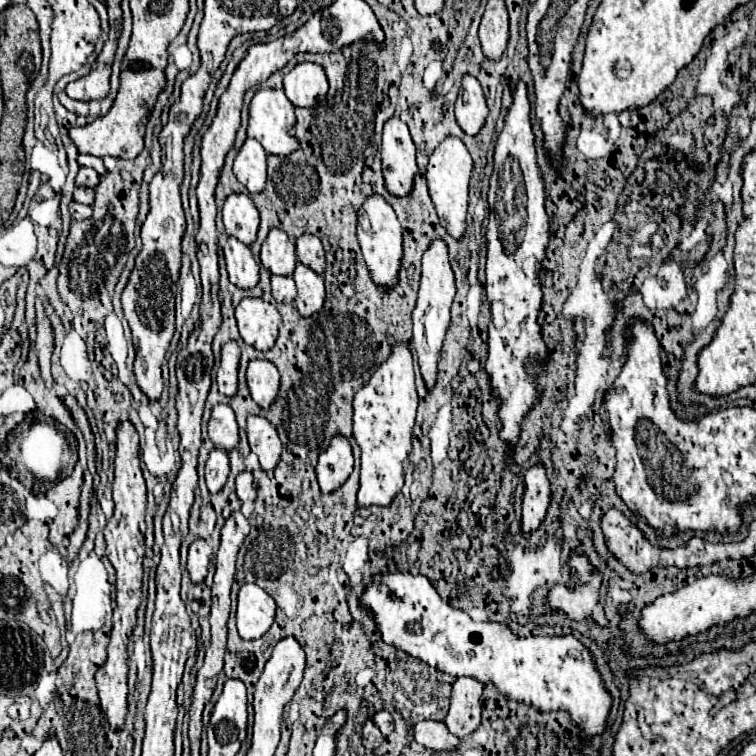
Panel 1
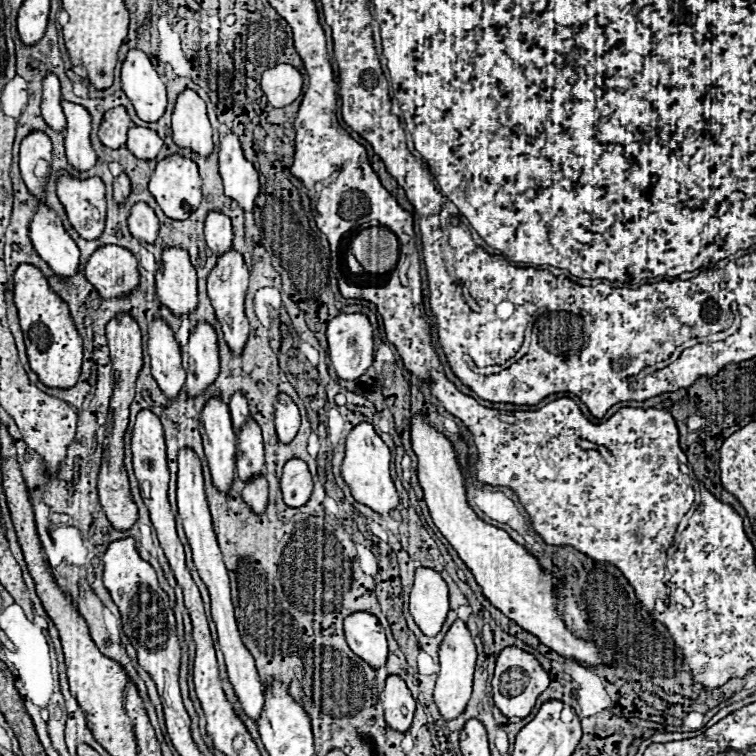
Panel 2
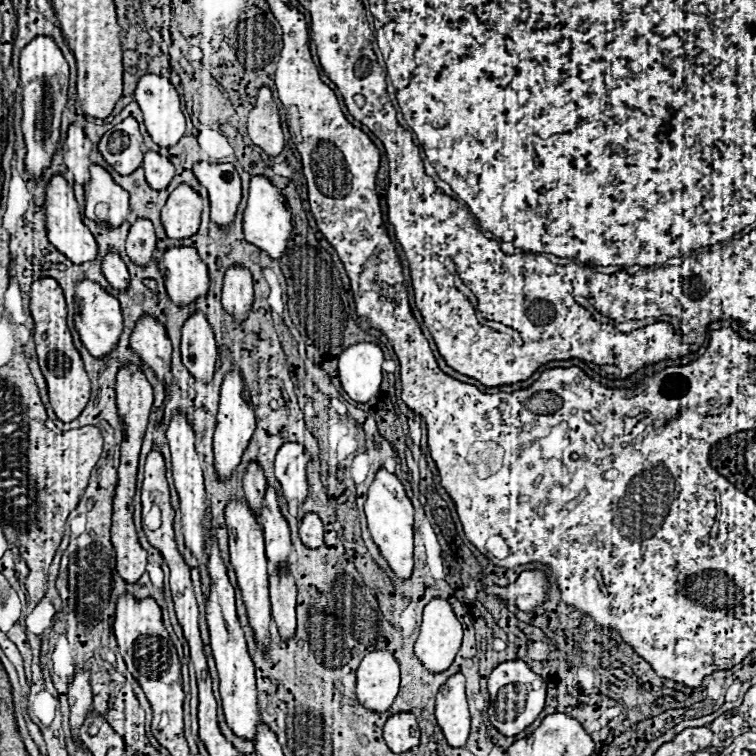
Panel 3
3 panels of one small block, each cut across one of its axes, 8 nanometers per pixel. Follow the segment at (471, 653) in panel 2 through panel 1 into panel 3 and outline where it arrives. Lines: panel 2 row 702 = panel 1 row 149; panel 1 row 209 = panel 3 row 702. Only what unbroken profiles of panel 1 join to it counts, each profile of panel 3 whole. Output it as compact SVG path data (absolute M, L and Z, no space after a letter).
M456 672L436 694L436 720L452 748L462 748L470 732L470 712L464 694L464 676Z

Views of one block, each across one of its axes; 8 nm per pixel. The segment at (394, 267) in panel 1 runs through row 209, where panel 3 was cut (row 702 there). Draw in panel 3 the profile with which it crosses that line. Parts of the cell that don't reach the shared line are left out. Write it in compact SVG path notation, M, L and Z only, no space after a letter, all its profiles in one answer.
M388 650L370 652L364 656L356 674L356 694L360 704L374 712L388 710L400 686L400 670L396 658Z

